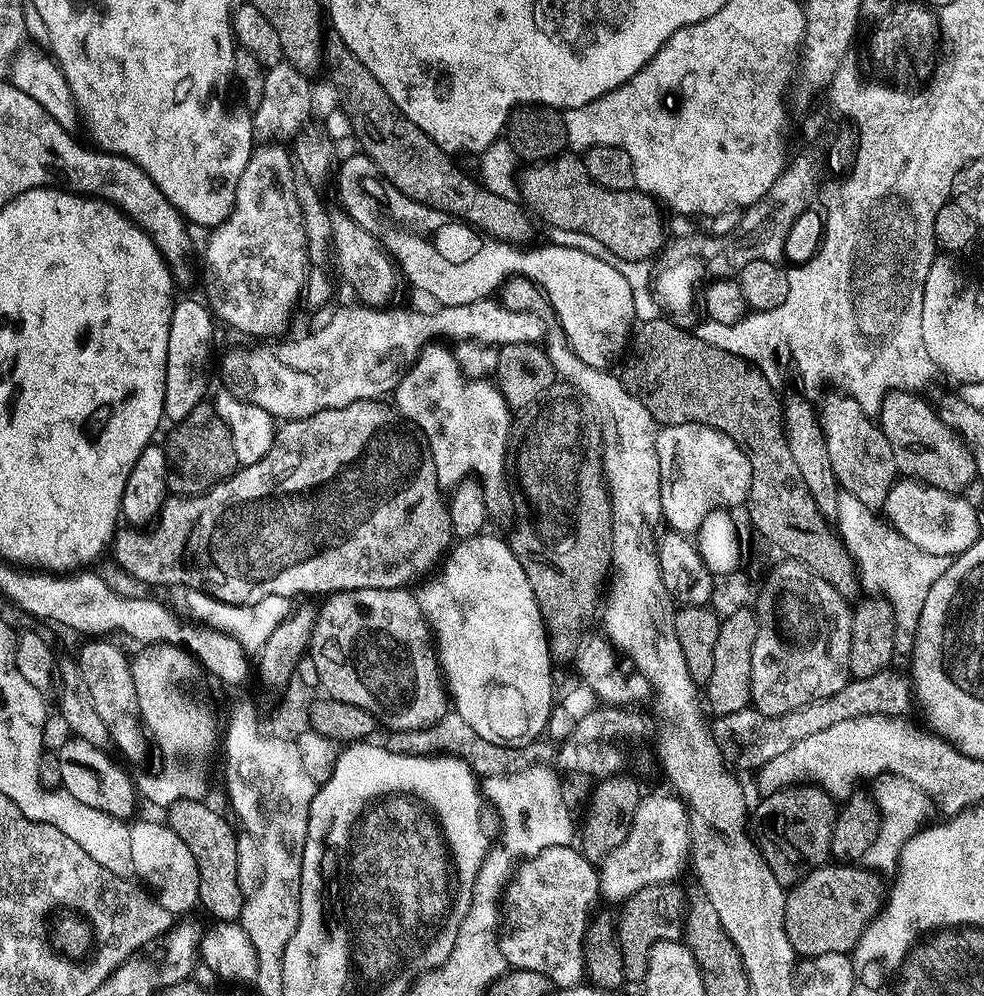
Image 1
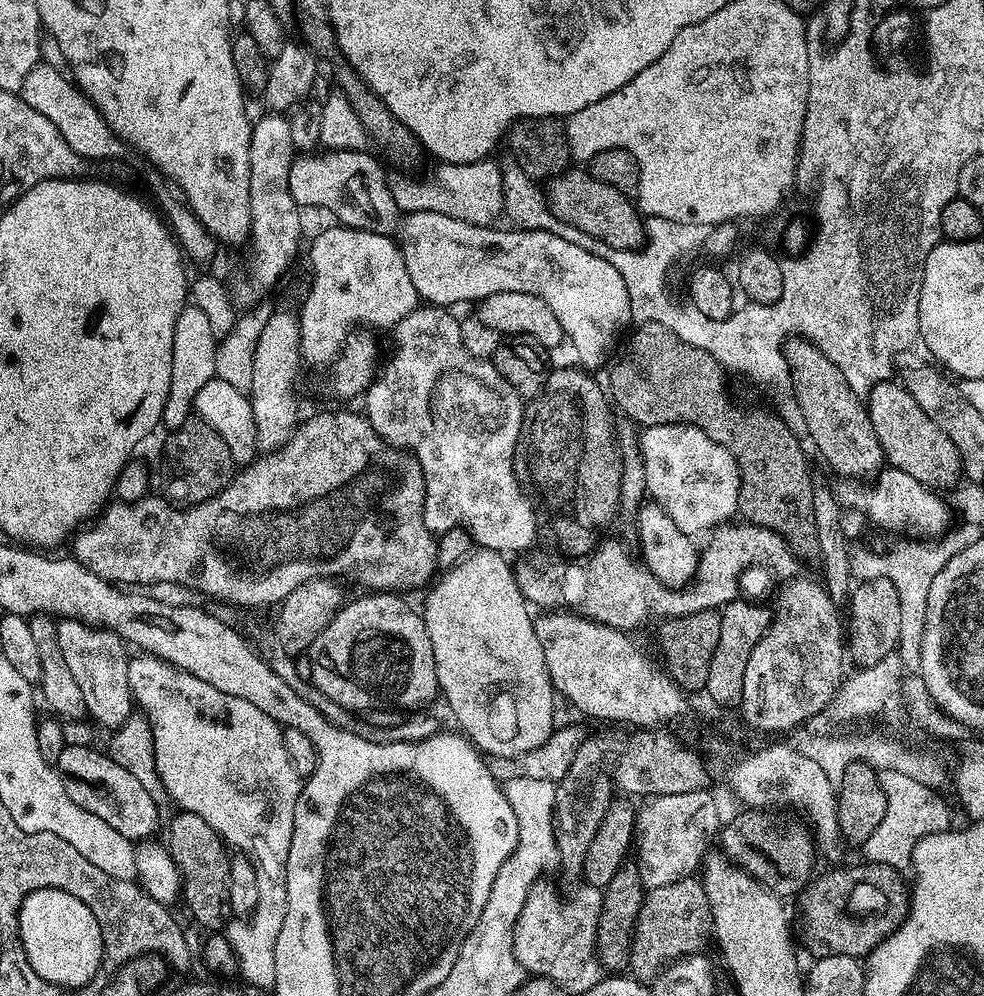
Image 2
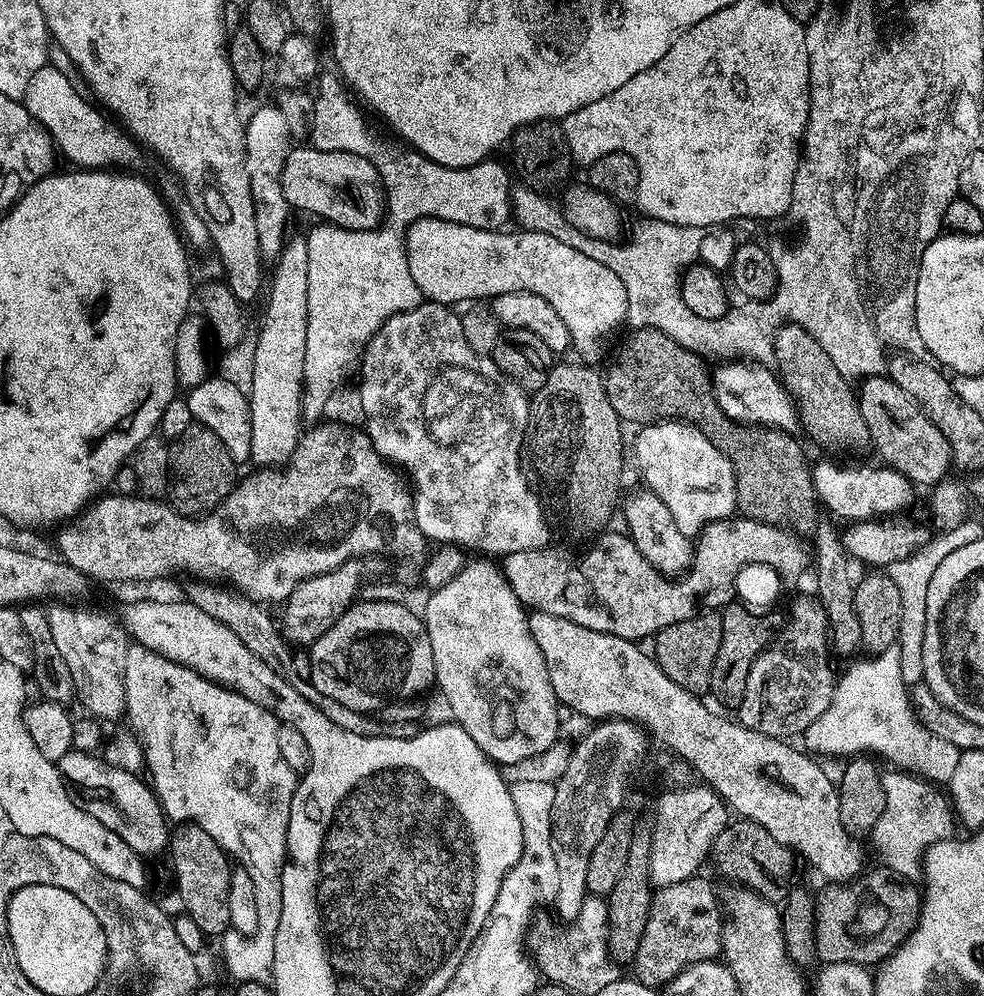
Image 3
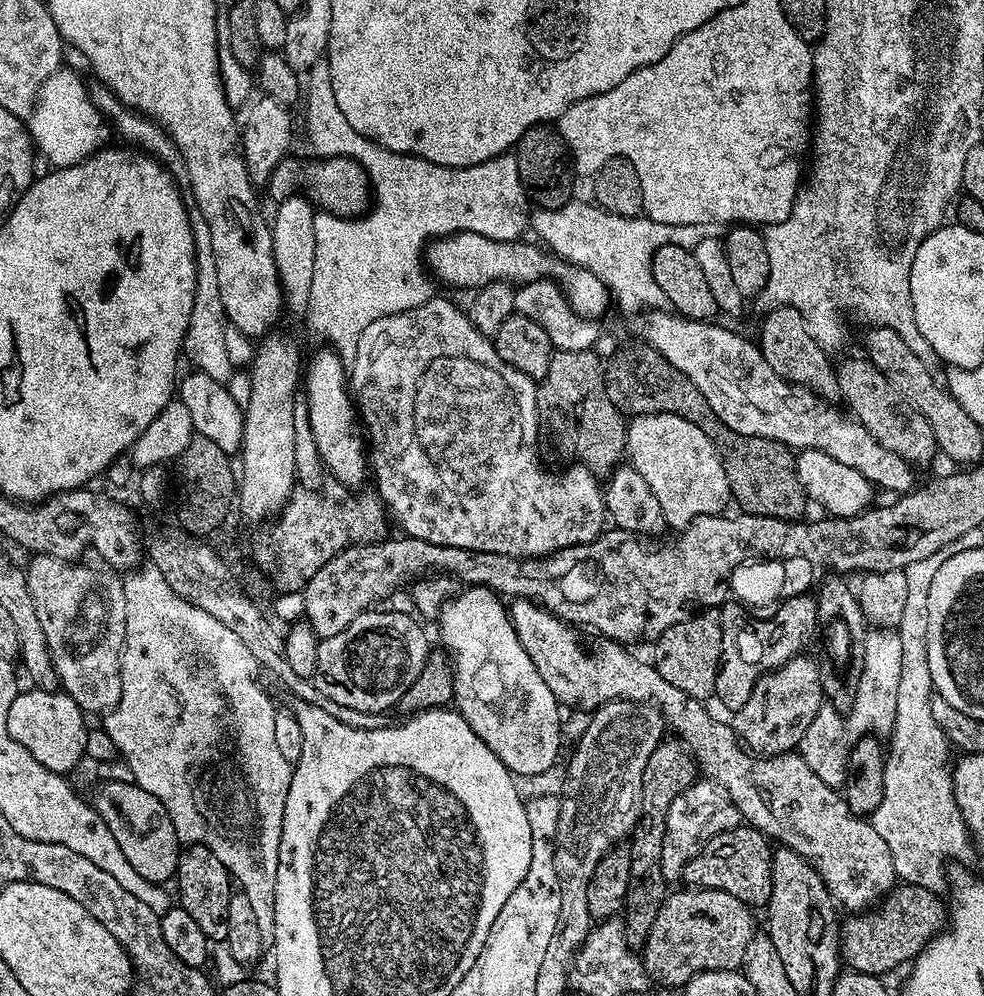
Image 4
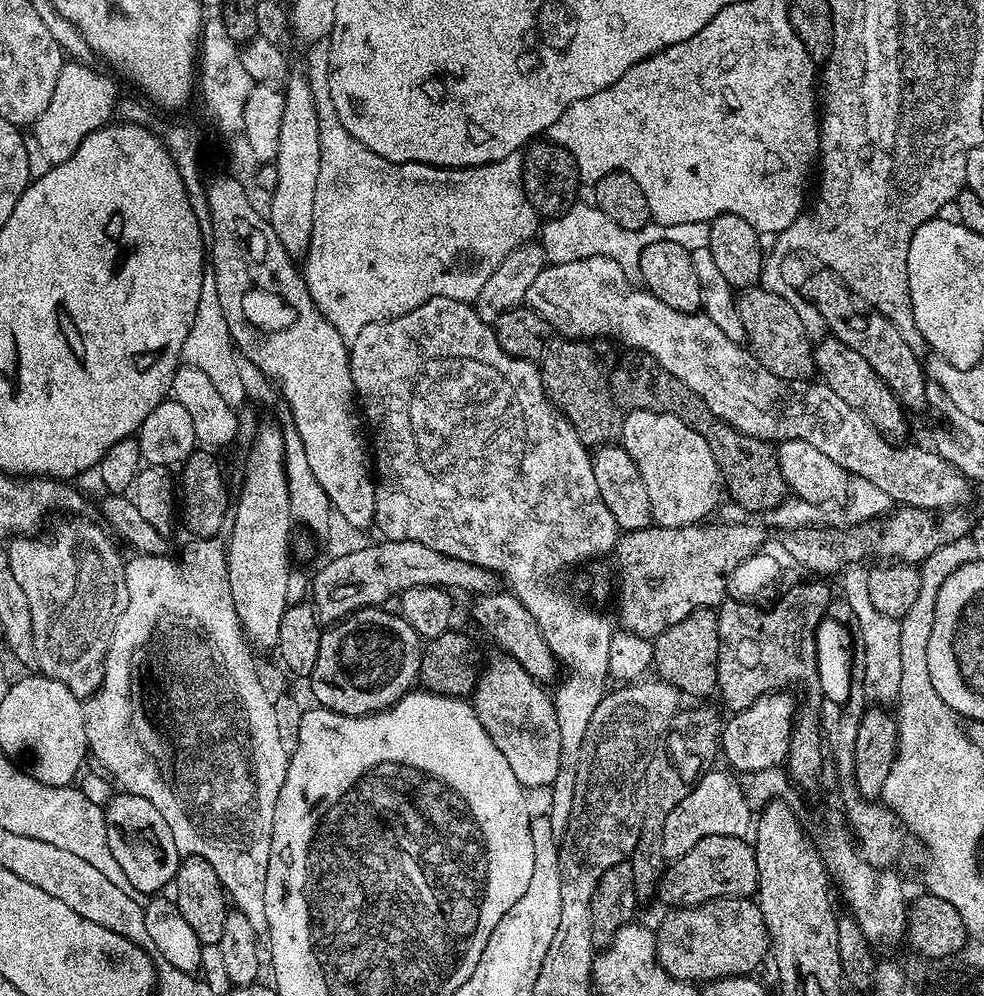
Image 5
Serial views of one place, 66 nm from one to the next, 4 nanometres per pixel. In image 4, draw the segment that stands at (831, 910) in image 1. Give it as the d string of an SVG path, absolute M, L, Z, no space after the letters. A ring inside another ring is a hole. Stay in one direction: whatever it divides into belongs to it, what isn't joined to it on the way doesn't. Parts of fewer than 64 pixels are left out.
M901 883L878 906L849 915L840 927L840 959L851 971L883 977L884 972L915 961L946 924L946 904L935 892L922 886Z

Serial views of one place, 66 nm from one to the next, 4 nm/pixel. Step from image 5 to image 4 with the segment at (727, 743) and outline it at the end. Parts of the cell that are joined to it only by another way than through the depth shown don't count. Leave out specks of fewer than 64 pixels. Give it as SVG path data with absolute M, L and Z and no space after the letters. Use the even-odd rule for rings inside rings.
M801 654L786 661L782 667L767 672L759 680L754 690L750 690L746 706L742 706L731 717L730 727L753 753L781 756L783 752L799 749L800 739L825 703L820 672L808 654Z

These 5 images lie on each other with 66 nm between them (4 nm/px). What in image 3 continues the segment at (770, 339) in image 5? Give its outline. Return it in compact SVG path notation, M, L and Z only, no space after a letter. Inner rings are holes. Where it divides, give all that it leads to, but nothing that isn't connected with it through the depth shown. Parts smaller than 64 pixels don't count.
M791 322L780 325L776 329L772 355L784 387L800 403L798 411L805 433L808 431L824 444L860 444L868 440L860 397L853 385L852 388L848 385L851 384L849 377L842 375L838 366L830 362L830 354L818 346L816 339L805 328Z

